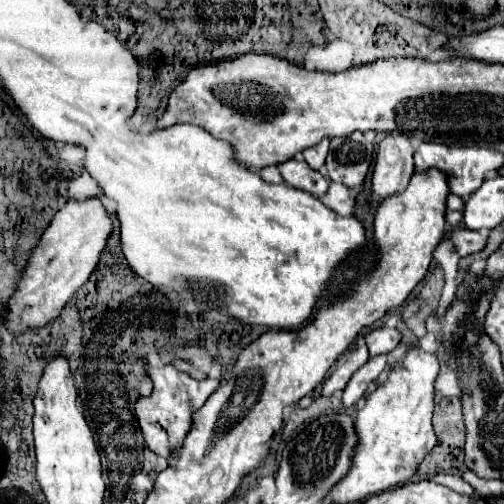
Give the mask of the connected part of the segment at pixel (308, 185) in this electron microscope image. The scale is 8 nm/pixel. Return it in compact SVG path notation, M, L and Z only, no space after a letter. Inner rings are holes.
M290 158L282 164L278 164L278 170L280 170L280 174L288 186L306 190L314 196L320 196L328 190L328 180L320 172L312 170L304 160Z

